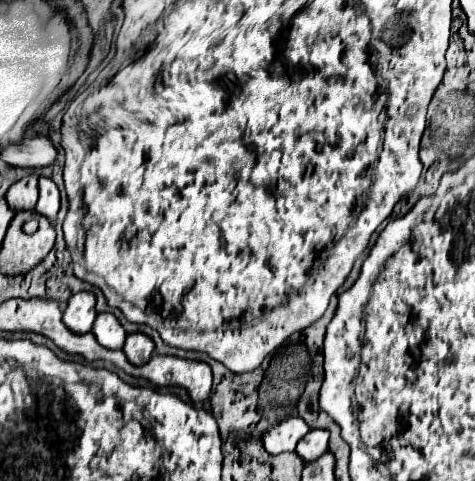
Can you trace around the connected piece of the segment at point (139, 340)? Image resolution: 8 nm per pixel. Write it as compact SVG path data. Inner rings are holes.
M132 332L126 336L126 344L122 348L128 356L128 360L134 366L140 366L144 362L148 362L152 350L154 350L154 342L150 340L150 336L146 336L144 332Z

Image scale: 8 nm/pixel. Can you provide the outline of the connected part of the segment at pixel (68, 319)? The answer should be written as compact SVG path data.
M92 292L74 294L64 310L64 324L74 332L88 332L96 318L96 296Z

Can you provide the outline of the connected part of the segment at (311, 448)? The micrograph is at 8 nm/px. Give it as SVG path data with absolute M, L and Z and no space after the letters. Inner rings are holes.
M310 430L310 434L306 434L302 442L298 442L298 450L296 450L298 456L302 456L304 462L312 462L320 458L324 452L328 452L328 438L330 438L328 430Z

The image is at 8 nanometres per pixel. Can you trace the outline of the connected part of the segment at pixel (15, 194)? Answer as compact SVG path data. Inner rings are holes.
M30 174L18 180L14 186L10 186L6 200L12 210L34 210L38 202L38 176Z

